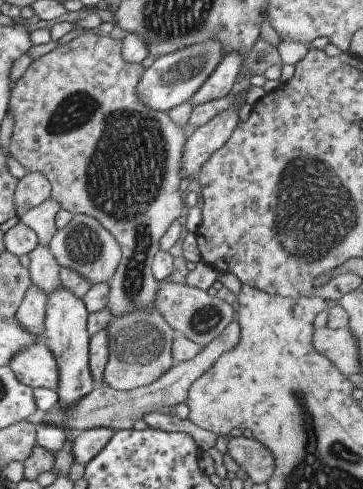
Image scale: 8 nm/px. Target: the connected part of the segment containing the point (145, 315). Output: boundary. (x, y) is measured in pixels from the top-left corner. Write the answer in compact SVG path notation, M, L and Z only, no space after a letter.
M147 308L112 318L106 329L108 360L103 370L101 385L123 391L140 388L149 385L174 365L171 344L175 334L155 309Z

